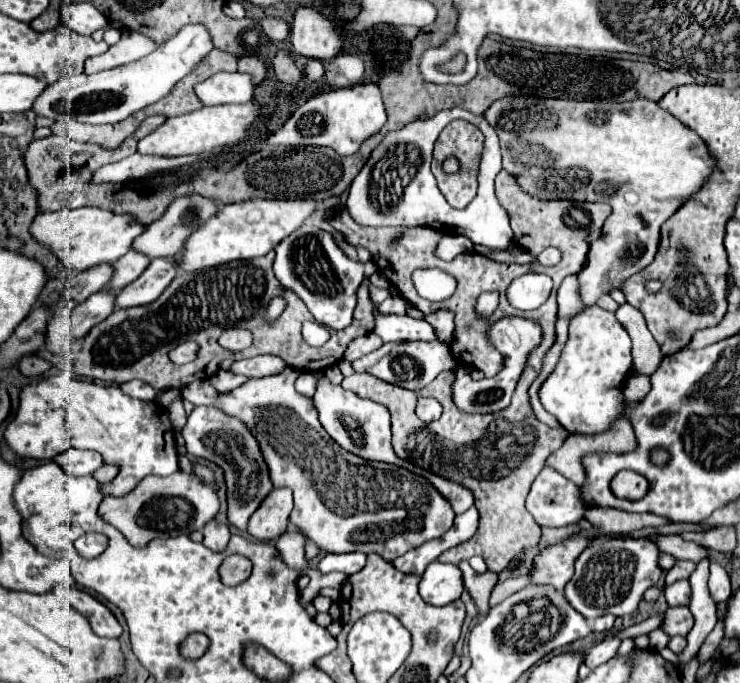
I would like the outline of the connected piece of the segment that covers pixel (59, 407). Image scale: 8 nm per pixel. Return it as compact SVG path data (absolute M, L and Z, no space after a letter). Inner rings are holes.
M71 372L49 374L41 382L21 390L19 412L7 426L5 440L19 456L37 460L53 460L67 448L101 452L105 464L119 464L121 468L115 480L103 486L111 496L129 494L149 474L169 476L179 470L173 428L161 404L125 396L117 384L83 382Z

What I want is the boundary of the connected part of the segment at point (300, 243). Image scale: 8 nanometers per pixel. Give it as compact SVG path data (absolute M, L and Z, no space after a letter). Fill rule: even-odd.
M303 224L297 232L287 236L277 248L275 248L275 276L285 286L291 288L309 308L313 318L329 328L341 330L351 324L353 308L355 308L355 290L361 284L361 280L369 278L377 266L373 260L367 264L351 260L335 242L335 238L313 226Z

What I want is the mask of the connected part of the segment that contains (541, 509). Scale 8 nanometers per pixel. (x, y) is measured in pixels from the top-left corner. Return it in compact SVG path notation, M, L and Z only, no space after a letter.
M543 468L539 472L539 476L535 478L531 492L527 496L527 510L533 514L533 518L539 526L557 528L557 526L575 524L577 520L583 518L585 508L587 506L585 506L585 502L581 502L579 488L573 482L569 482L563 474L557 474L557 470L553 470L553 468Z

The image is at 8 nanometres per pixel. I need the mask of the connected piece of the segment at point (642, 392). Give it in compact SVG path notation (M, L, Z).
M639 376L639 378L641 378L641 382L627 382L627 386L625 386L625 396L629 402L639 402L651 390L649 378L647 376Z

